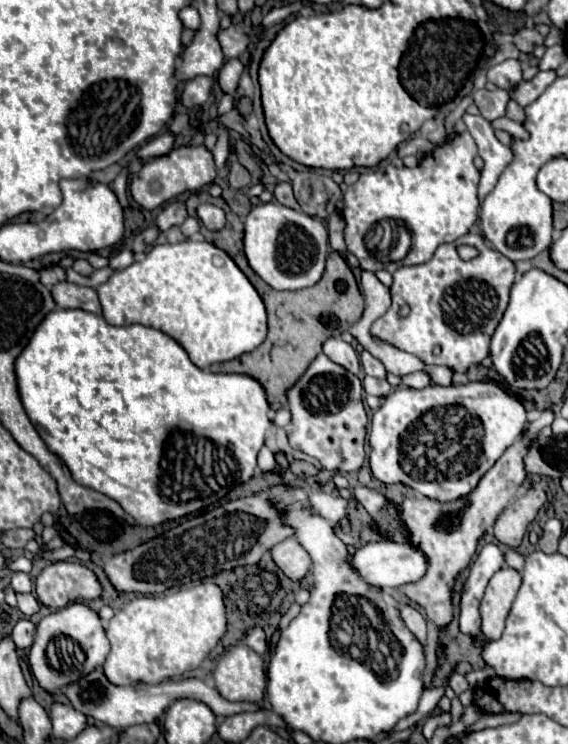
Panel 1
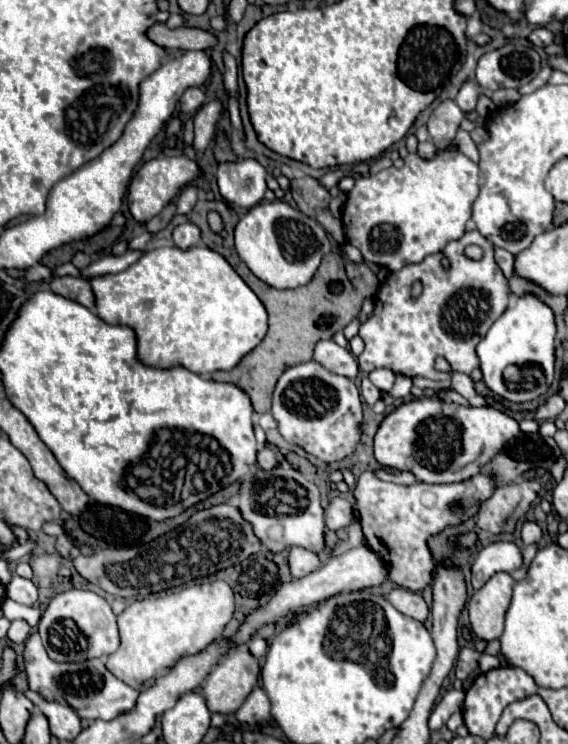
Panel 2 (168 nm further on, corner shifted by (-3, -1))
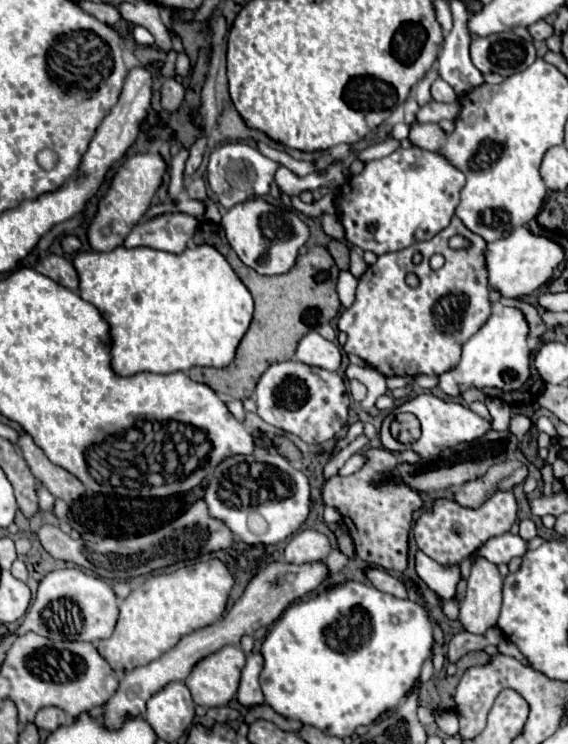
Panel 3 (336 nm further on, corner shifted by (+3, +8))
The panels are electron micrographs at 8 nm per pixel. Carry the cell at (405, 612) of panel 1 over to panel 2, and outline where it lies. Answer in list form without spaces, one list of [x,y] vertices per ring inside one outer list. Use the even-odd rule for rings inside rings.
[[[394,588],[390,592],[390,602],[398,612],[402,612],[404,616],[410,616],[418,622],[426,622],[426,616],[430,612],[424,598],[416,592],[406,590],[406,588]]]

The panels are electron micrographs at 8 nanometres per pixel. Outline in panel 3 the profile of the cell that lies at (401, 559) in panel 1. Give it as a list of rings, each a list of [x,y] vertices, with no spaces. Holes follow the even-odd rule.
[[[274,561],[268,567],[264,567],[260,573],[256,573],[250,579],[242,597],[224,615],[224,619],[220,619],[218,623],[208,625],[204,629],[198,629],[190,635],[184,635],[180,639],[180,643],[174,649],[170,649],[168,653],[164,653],[160,659],[156,659],[144,667],[136,667],[124,675],[118,691],[106,703],[106,711],[104,711],[106,727],[120,727],[122,719],[126,719],[126,715],[144,715],[146,699],[150,699],[150,695],[154,695],[154,691],[160,691],[162,687],[166,687],[166,683],[172,683],[174,679],[184,681],[186,675],[190,673],[190,667],[194,667],[194,663],[198,663],[198,659],[212,655],[214,651],[222,649],[224,645],[240,645],[240,639],[244,635],[252,635],[256,629],[272,625],[288,605],[292,605],[300,597],[306,597],[310,591],[314,591],[324,581],[326,573],[328,573],[328,569],[324,563],[294,565],[294,563]]]

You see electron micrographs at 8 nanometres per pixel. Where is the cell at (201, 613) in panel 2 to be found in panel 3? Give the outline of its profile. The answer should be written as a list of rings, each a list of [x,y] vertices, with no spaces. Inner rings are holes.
[[[208,559],[182,567],[168,575],[148,577],[126,599],[120,601],[120,619],[112,637],[98,643],[98,653],[110,663],[114,671],[128,671],[152,663],[162,653],[170,651],[180,637],[212,625],[226,611],[228,595],[234,577],[226,563]]]

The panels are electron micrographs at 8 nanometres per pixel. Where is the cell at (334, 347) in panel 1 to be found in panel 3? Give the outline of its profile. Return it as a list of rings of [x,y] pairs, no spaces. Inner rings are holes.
[[[310,331],[300,339],[296,347],[296,359],[310,367],[336,371],[342,363],[342,353],[336,343],[324,339],[318,331]]]

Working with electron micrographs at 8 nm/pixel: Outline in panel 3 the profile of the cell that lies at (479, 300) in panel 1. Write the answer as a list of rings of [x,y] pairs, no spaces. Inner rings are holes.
[[[452,217],[450,225],[432,239],[380,255],[360,277],[354,305],[344,309],[338,319],[338,329],[348,337],[344,351],[358,355],[384,377],[442,375],[442,371],[458,365],[462,345],[488,321],[492,309],[486,271],[482,271],[482,247],[486,247],[486,241],[462,227],[458,217]],[[454,235],[468,239],[470,247],[450,249],[448,239]],[[414,251],[422,253],[420,265],[412,263]],[[434,253],[446,259],[444,267],[438,271],[432,271],[428,265]],[[410,271],[420,277],[416,289],[408,287],[404,281]]]

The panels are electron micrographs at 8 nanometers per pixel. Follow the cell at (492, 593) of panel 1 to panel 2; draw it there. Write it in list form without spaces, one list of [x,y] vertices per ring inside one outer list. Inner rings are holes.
[[[498,572],[470,598],[470,624],[478,638],[490,642],[502,636],[512,588],[514,578],[508,572]]]

